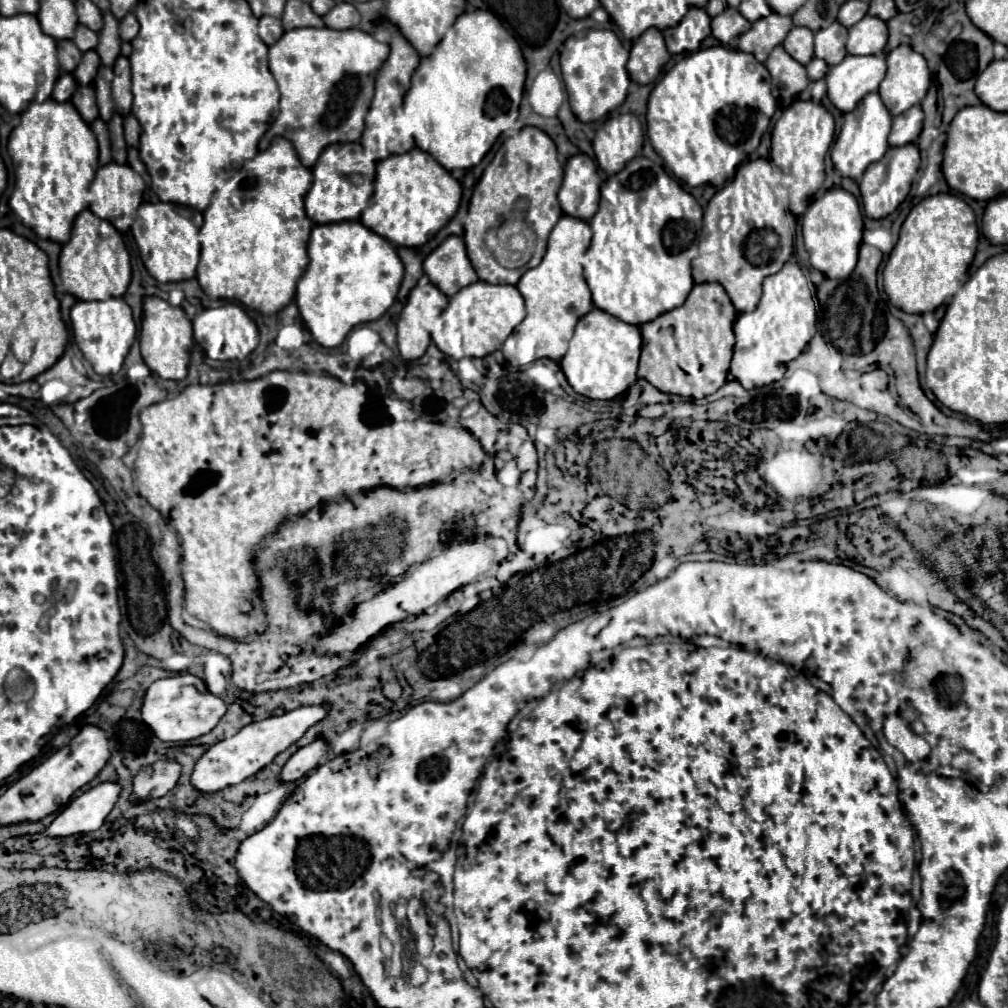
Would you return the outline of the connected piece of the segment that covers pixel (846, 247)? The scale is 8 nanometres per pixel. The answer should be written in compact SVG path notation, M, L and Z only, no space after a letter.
M828 189L820 199L812 201L802 217L802 235L806 251L810 253L810 263L814 269L822 271L830 279L846 279L858 261L860 241L862 241L862 213L858 199L842 189Z

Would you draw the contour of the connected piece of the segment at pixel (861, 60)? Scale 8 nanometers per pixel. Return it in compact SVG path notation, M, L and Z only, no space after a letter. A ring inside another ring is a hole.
M846 55L842 63L832 67L826 75L828 97L840 111L850 111L858 101L872 91L878 91L886 75L886 55L856 57Z

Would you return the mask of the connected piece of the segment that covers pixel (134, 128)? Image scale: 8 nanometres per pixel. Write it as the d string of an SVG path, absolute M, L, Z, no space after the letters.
M128 115L124 119L124 137L126 137L126 143L130 147L138 147L138 137L140 137L140 125L138 125L138 119L134 115Z

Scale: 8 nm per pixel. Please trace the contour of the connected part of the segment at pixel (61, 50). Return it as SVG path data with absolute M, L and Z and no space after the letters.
M58 41L58 59L64 73L72 73L80 63L82 51L74 45L74 41Z

